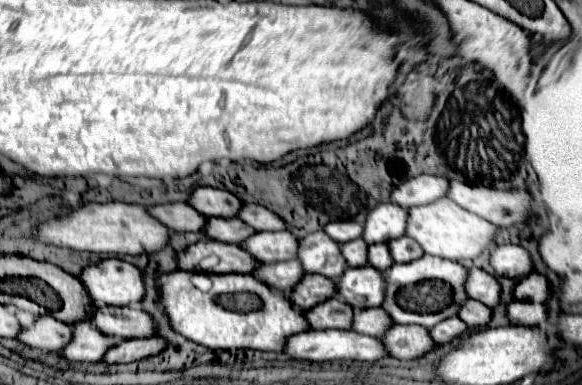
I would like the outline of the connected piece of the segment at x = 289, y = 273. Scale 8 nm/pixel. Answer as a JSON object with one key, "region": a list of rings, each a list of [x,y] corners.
{"region":[[[295,260],[271,262],[271,264],[259,264],[253,276],[259,276],[259,280],[269,284],[269,288],[275,290],[277,294],[285,294],[293,288],[297,278],[303,276],[303,268]]]}

